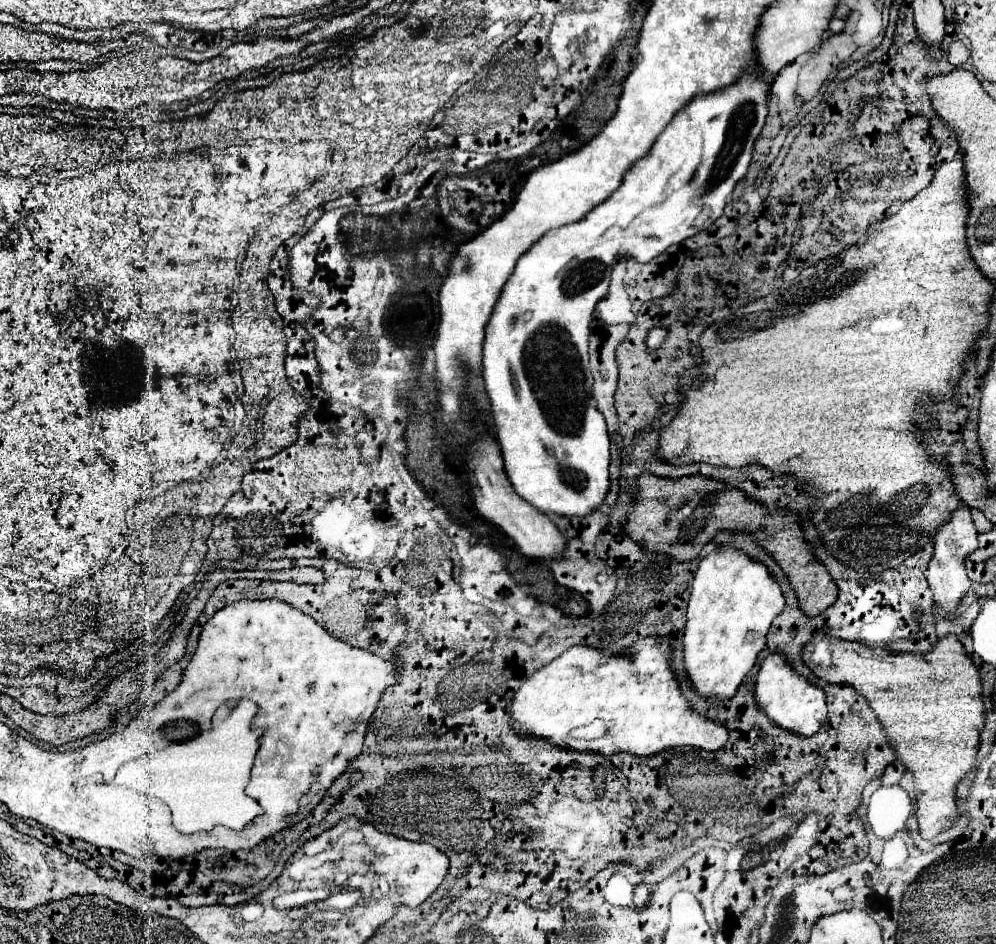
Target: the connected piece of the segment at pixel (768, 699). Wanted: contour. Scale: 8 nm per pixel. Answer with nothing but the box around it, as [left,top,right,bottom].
[754,652,826,736]

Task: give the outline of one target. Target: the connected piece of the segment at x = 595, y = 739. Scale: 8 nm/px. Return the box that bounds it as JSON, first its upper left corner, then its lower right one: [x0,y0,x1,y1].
[510,638,728,756]

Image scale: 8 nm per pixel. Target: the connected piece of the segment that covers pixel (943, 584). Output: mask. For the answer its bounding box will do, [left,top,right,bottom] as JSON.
[926,506,978,612]

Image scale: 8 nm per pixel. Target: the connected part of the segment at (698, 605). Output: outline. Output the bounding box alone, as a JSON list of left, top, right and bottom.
[682,548,784,702]

